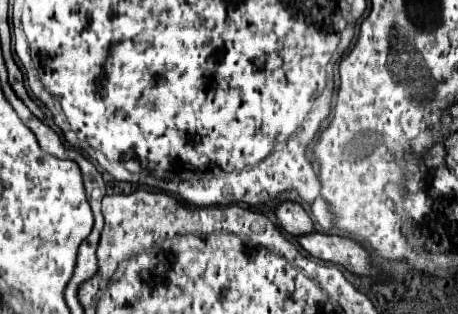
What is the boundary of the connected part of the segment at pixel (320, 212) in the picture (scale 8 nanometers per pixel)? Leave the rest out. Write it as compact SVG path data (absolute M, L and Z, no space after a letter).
M318 197L314 203L312 203L312 215L314 215L314 221L320 225L322 231L328 231L332 227L332 215L324 203L322 197Z

